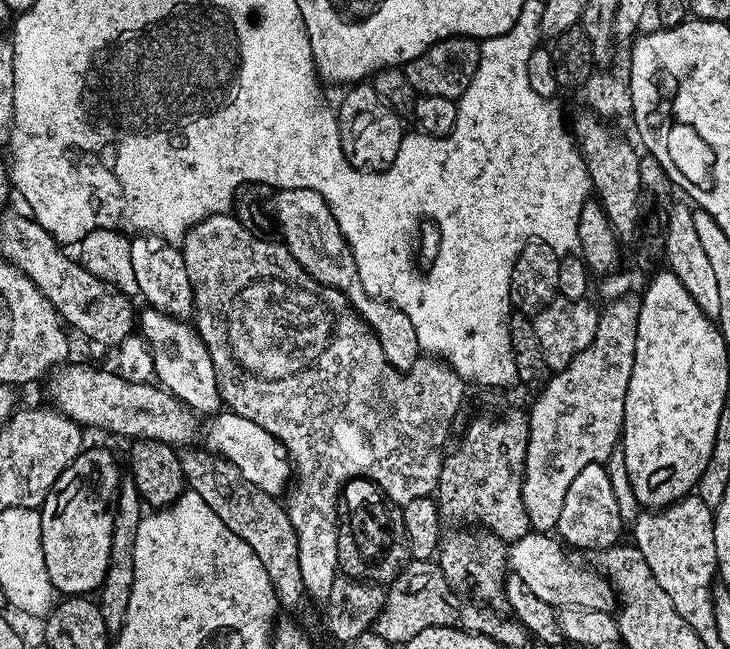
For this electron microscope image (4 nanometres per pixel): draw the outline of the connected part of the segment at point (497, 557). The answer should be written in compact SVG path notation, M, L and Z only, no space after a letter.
M487 530L476 532L448 532L440 537L438 563L446 582L453 592L465 601L481 600L484 606L492 610L505 607L504 581L509 575L505 541Z

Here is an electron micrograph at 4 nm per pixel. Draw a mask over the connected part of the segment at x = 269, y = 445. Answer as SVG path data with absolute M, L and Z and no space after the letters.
M230 410L221 411L209 420L212 421L204 432L204 440L208 443L205 444L207 451L219 454L238 466L242 478L246 478L246 482L254 482L254 486L258 486L258 490L266 494L279 497L289 487L294 469L288 459L287 450L280 445L279 440L262 430L262 426L250 422L250 418L242 418Z

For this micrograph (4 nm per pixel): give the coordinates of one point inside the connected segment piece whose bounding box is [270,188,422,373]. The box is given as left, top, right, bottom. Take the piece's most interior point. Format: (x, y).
(308, 228)

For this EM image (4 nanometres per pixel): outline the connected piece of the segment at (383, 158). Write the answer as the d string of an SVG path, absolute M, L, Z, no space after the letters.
M360 82L349 87L348 92L338 104L340 121L340 141L346 158L363 172L384 172L398 158L400 143L403 142L406 129L402 125L402 117L398 115L378 94L374 94L371 83Z

